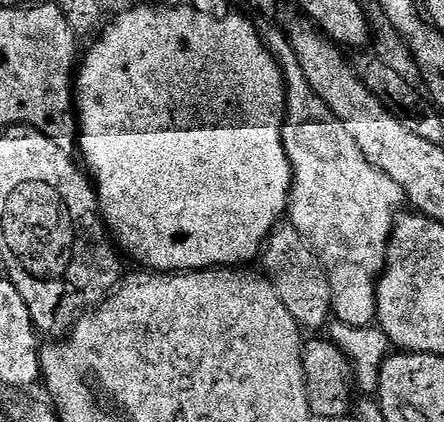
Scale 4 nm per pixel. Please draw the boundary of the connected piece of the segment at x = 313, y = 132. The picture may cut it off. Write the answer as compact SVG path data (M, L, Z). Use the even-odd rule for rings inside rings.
M283 33L267 35L266 45L284 72L284 153L292 161L293 172L290 224L308 241L308 245L319 254L324 263L324 270L330 280L335 321L350 324L354 328L373 325L376 322L376 286L384 272L384 265L388 262L388 242L392 239L392 226L405 205L405 192L398 188L398 184L394 184L394 180L378 172L378 168L374 168L366 156L362 156L358 144L354 144L354 139L350 137L350 132L346 132L334 112L322 104L322 100L310 88L306 76L302 76L287 37Z

